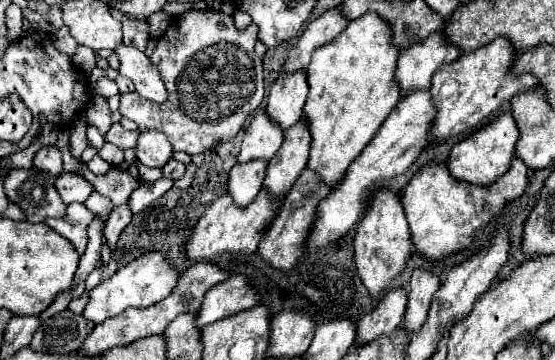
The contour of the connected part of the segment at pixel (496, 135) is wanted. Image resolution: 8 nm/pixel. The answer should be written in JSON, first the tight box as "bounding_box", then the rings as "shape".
{"bounding_box":[447,113,519,185],"shape":[[[511,113],[499,115],[495,121],[479,127],[477,131],[473,131],[471,135],[467,135],[465,139],[461,139],[449,155],[447,167],[451,171],[453,177],[473,183],[473,185],[491,185],[495,179],[499,179],[511,165],[513,157],[515,157],[515,143],[519,141],[519,129],[517,123],[513,121]]]}

